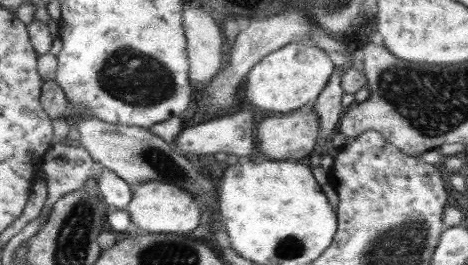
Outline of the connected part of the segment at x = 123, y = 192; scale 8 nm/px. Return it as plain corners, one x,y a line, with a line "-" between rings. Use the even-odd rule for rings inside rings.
99,163
95,167
99,169
95,193
105,204
112,205
117,210
127,210
132,199
131,185
120,179
113,170
108,170

